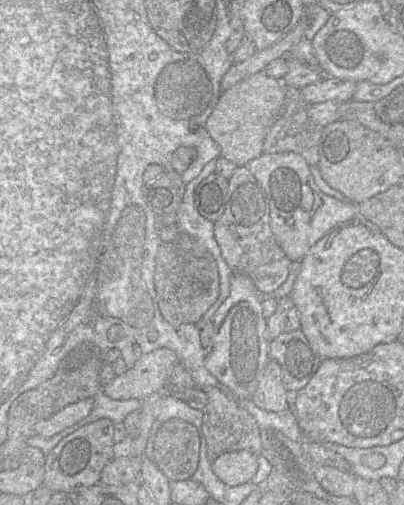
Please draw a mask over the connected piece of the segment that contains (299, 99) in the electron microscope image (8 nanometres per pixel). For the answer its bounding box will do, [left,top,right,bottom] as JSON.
[263,85,323,166]

